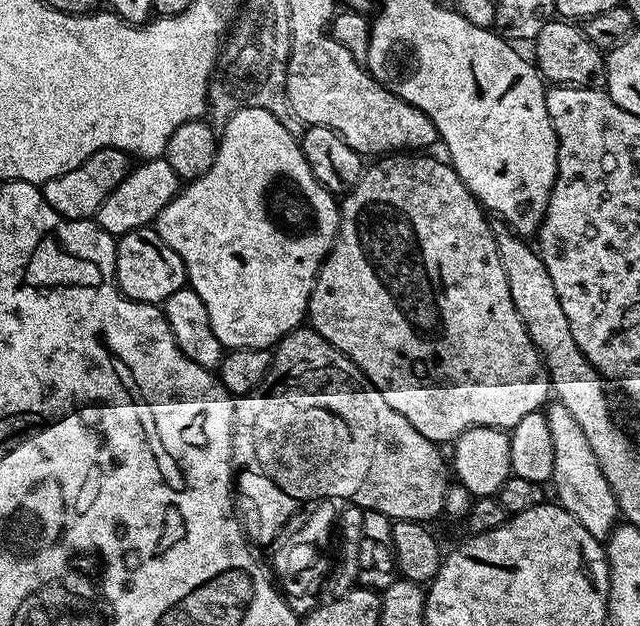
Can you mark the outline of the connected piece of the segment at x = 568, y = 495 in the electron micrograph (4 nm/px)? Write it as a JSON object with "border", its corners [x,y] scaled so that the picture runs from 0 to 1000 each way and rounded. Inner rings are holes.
{"border":[[[866,642],[852,653],[856,687],[863,692],[863,757],[859,767],[866,773],[870,804],[878,807],[919,853],[933,863],[945,864],[959,848],[969,831],[966,804],[956,789],[956,776],[950,776],[950,764],[939,756],[931,727],[919,712],[911,682],[894,668],[892,657],[884,655],[873,642]]]}

